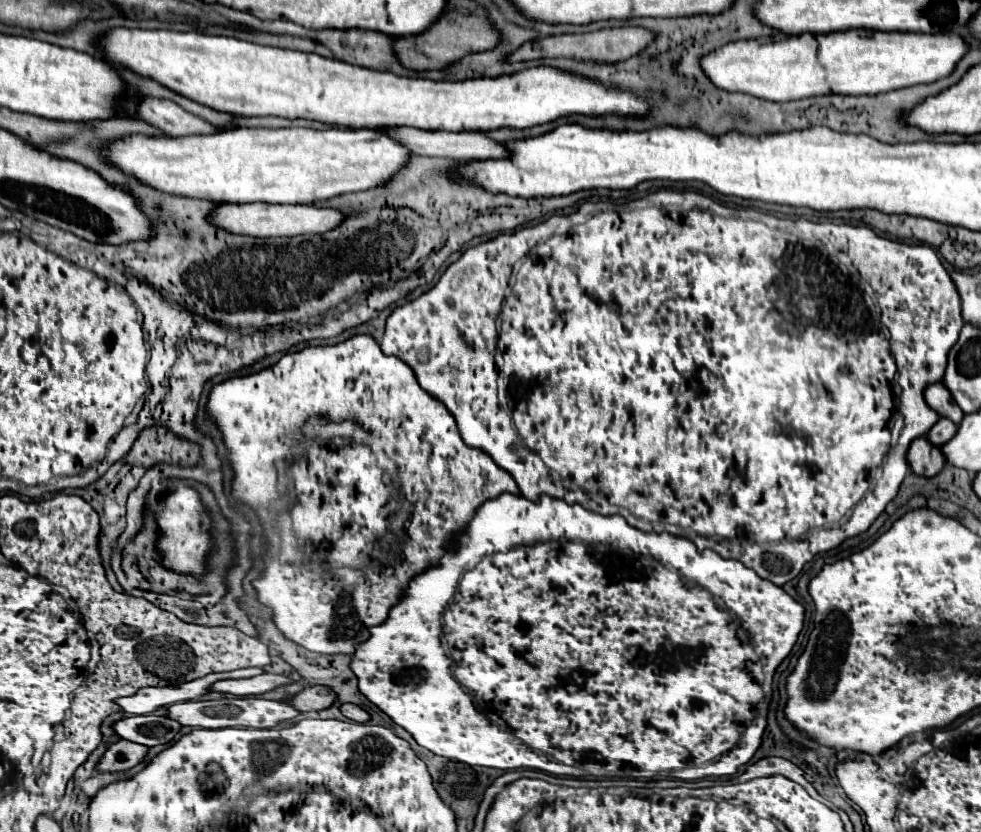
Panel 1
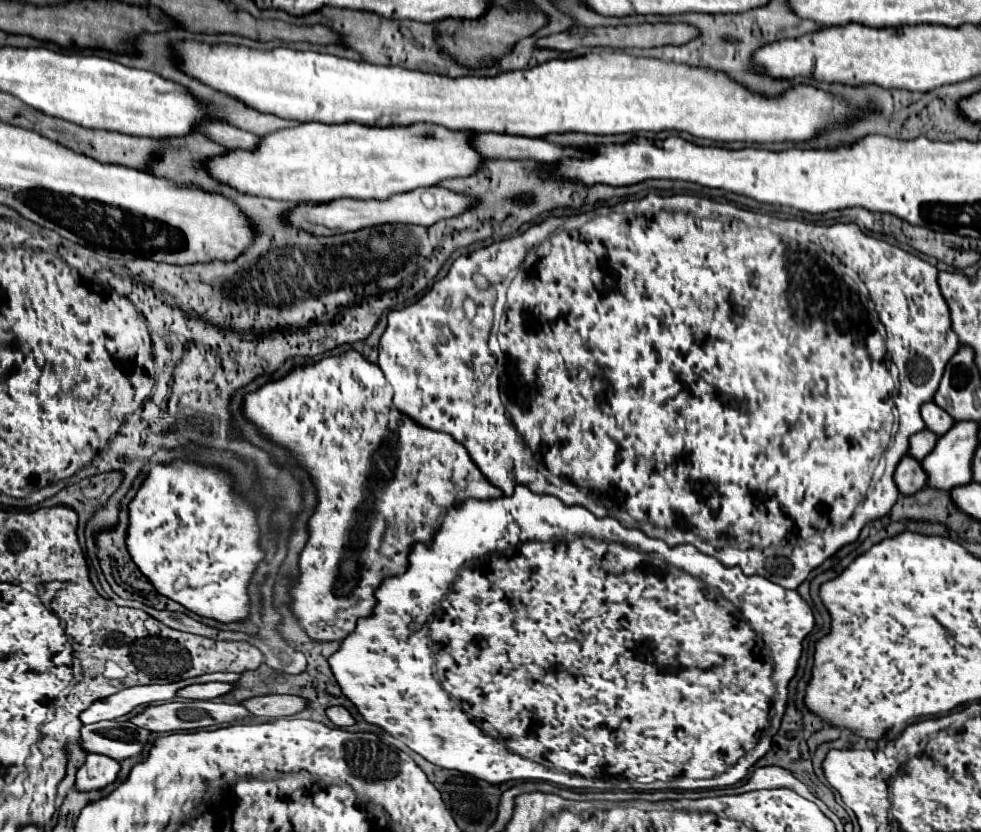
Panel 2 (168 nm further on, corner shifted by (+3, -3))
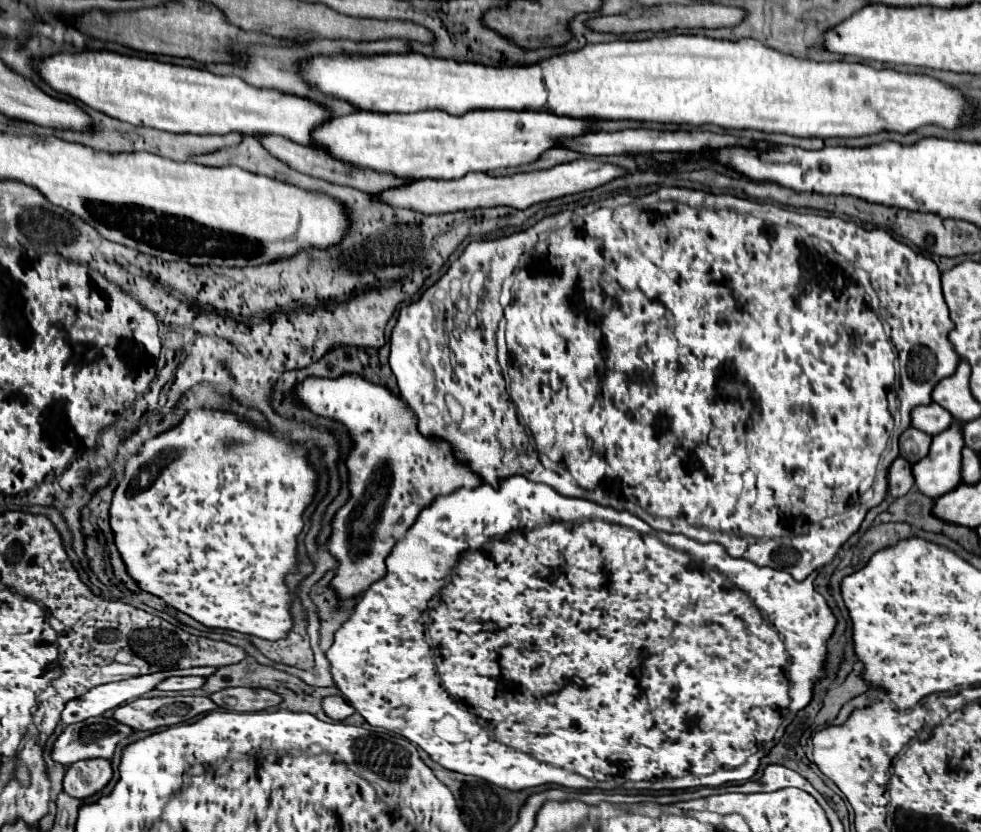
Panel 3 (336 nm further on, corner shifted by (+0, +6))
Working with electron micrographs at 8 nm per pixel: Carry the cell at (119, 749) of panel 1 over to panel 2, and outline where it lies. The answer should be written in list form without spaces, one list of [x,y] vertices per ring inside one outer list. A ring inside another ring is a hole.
[[[88,755],[76,773],[76,785],[74,787],[82,793],[94,791],[94,789],[104,789],[106,785],[114,783],[118,771],[120,771],[118,761],[112,761],[110,757]]]

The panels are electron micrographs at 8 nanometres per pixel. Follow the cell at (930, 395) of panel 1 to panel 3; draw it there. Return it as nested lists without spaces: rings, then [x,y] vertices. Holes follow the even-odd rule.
[[[931,402],[927,406],[917,406],[913,412],[911,412],[911,426],[927,432],[929,436],[935,436],[943,430],[947,430],[953,422],[953,416],[945,410],[945,408],[939,408],[939,404]]]

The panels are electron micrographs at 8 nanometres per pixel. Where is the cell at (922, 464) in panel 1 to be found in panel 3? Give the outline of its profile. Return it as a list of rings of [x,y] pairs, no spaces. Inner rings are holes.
[[[899,456],[889,468],[889,494],[895,498],[905,496],[913,486],[915,480],[913,480],[911,464],[903,456]]]

